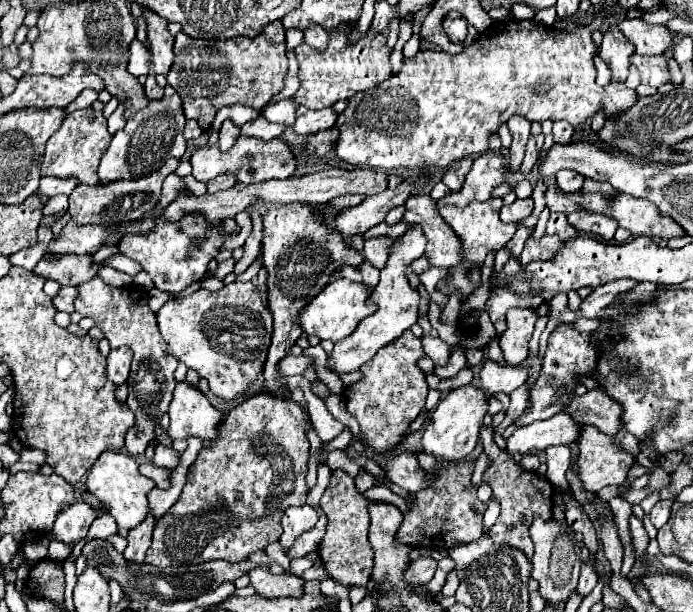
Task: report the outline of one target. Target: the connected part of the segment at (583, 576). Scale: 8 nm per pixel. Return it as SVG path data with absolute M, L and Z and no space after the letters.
M582 564L582 572L580 572L580 578L578 578L576 592L580 596L588 596L594 590L596 584L598 584L598 576L596 576L592 564Z

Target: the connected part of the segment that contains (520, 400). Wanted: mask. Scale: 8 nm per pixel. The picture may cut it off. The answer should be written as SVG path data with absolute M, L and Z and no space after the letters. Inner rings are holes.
M522 384L520 388L516 388L516 390L510 394L510 408L508 408L508 412L505 412L503 422L494 428L499 434L502 434L505 429L510 426L510 418L516 418L516 416L522 412L520 406L526 406L528 390L530 390L530 386L528 386L528 384Z

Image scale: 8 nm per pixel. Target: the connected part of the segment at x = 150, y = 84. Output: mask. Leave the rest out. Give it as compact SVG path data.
M150 72L148 76L146 76L146 84L144 84L144 92L146 92L146 96L150 98L150 100L156 100L156 98L162 98L162 88L156 84L156 80L154 80L154 74Z

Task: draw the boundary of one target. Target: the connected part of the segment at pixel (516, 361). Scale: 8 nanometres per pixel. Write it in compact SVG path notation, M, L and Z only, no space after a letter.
M514 308L506 314L506 332L500 334L500 348L508 366L520 366L528 358L528 340L538 316L530 308Z

